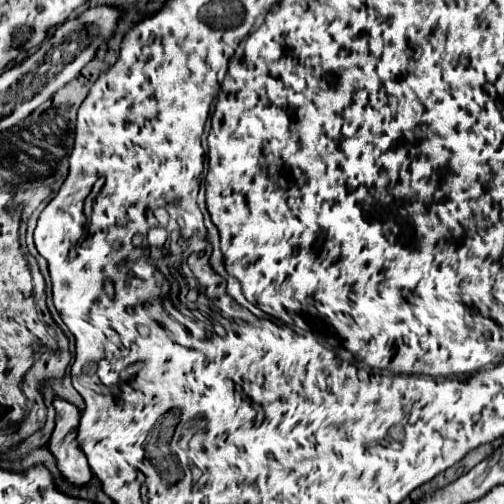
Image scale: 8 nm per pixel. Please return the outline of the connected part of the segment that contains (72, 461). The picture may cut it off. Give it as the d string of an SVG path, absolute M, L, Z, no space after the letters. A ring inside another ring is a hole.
M60 398L54 400L54 408L56 408L56 428L52 432L48 448L58 464L62 480L72 486L84 486L90 482L92 472L76 440L76 430L80 422L78 408Z

